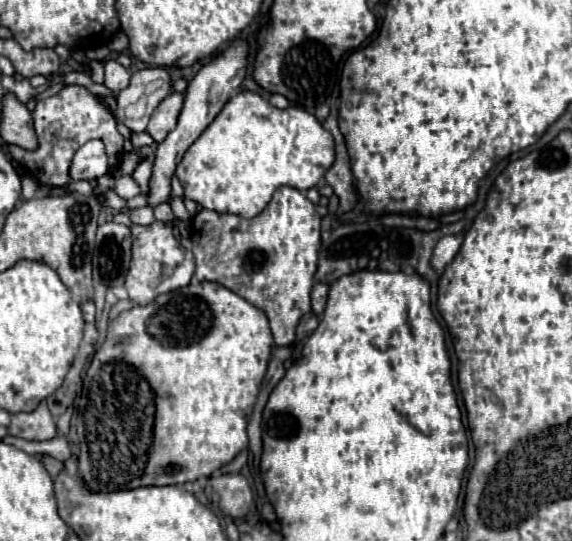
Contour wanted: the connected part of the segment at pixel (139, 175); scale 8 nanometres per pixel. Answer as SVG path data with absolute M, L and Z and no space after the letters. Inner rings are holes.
M146 158L146 160L142 160L140 164L138 164L138 168L134 170L134 174L132 174L132 178L140 184L140 188L142 188L142 194L146 194L146 186L148 186L148 178L150 178L150 168L152 168L152 164L150 164L150 158Z

